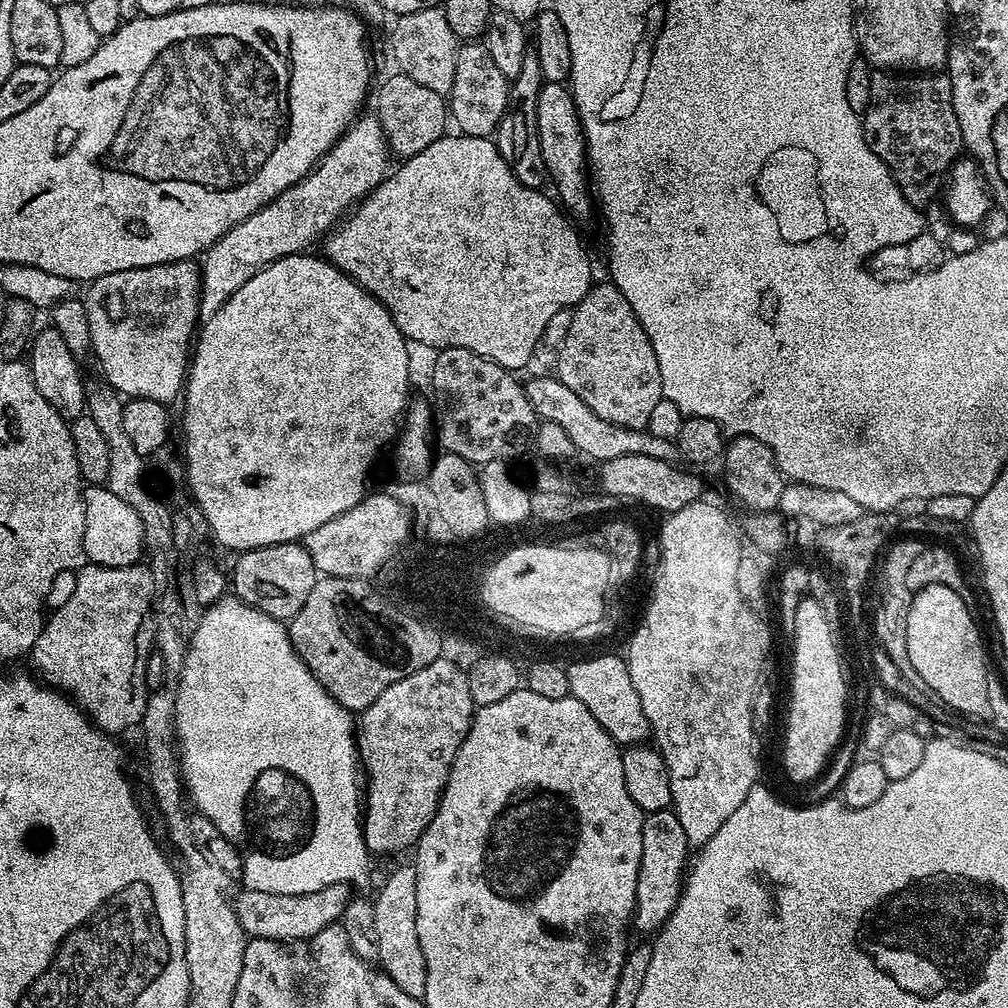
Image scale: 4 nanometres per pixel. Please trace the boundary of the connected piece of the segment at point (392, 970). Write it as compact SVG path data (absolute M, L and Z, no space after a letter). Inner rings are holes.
M411 863L396 868L384 880L380 893L372 900L374 906L374 931L378 933L378 964L382 971L397 983L399 989L410 998L424 999L426 994L426 958L422 958L422 946L418 942L418 882L416 881L416 869Z

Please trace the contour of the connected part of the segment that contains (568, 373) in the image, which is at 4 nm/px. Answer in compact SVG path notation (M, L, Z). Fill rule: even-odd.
M611 282L593 283L592 289L571 309L572 321L564 332L560 353L556 356L555 375L598 418L627 428L647 429L650 413L664 399L662 374L658 370L658 358L642 322L630 310L630 302Z

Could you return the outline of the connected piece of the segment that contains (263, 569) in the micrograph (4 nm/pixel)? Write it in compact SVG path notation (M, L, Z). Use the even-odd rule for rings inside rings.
M303 543L275 544L250 548L239 553L240 556L230 568L230 588L235 599L262 610L262 614L270 614L270 618L283 620L292 619L306 602L310 590L314 590L318 573L310 558L307 547Z

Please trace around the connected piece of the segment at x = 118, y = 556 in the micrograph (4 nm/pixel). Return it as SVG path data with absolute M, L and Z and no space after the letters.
M88 486L84 489L84 505L86 506L86 530L84 531L84 554L89 564L98 566L114 566L130 568L141 563L140 555L145 555L144 531L142 518L138 518L138 510L130 506L118 494L111 492L106 486Z

